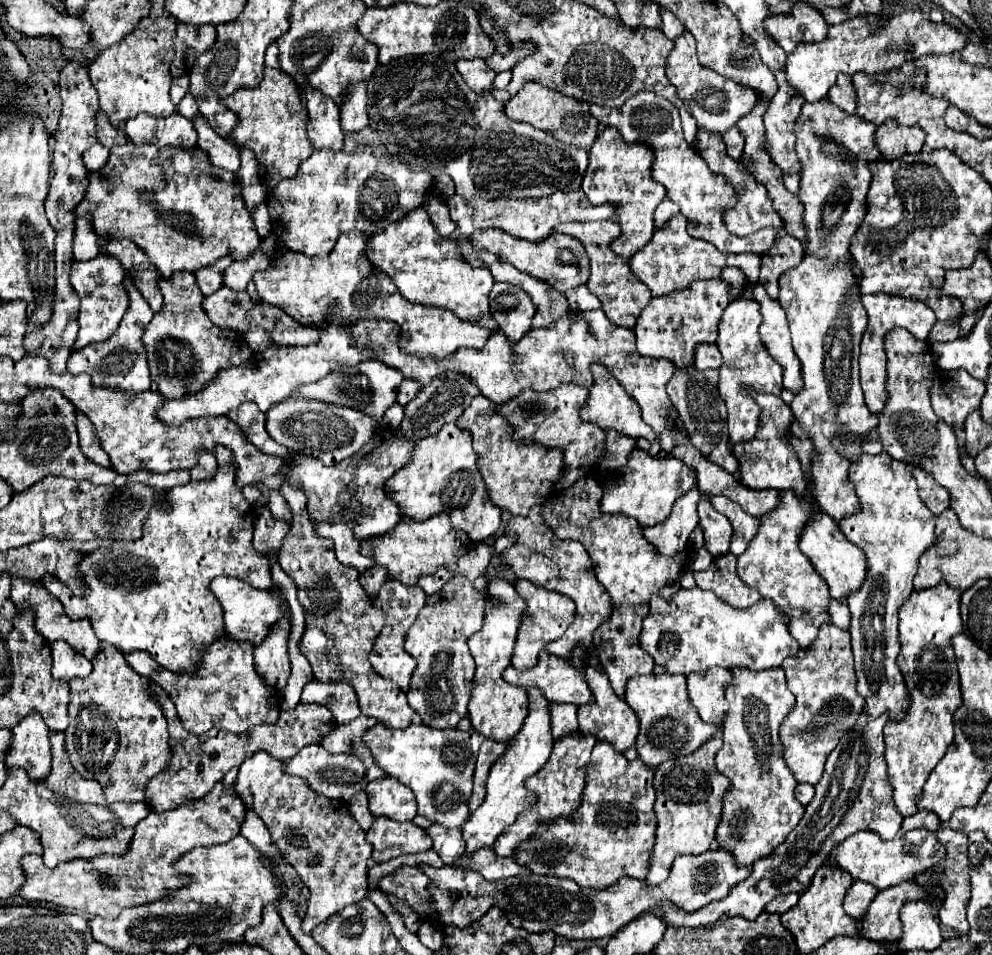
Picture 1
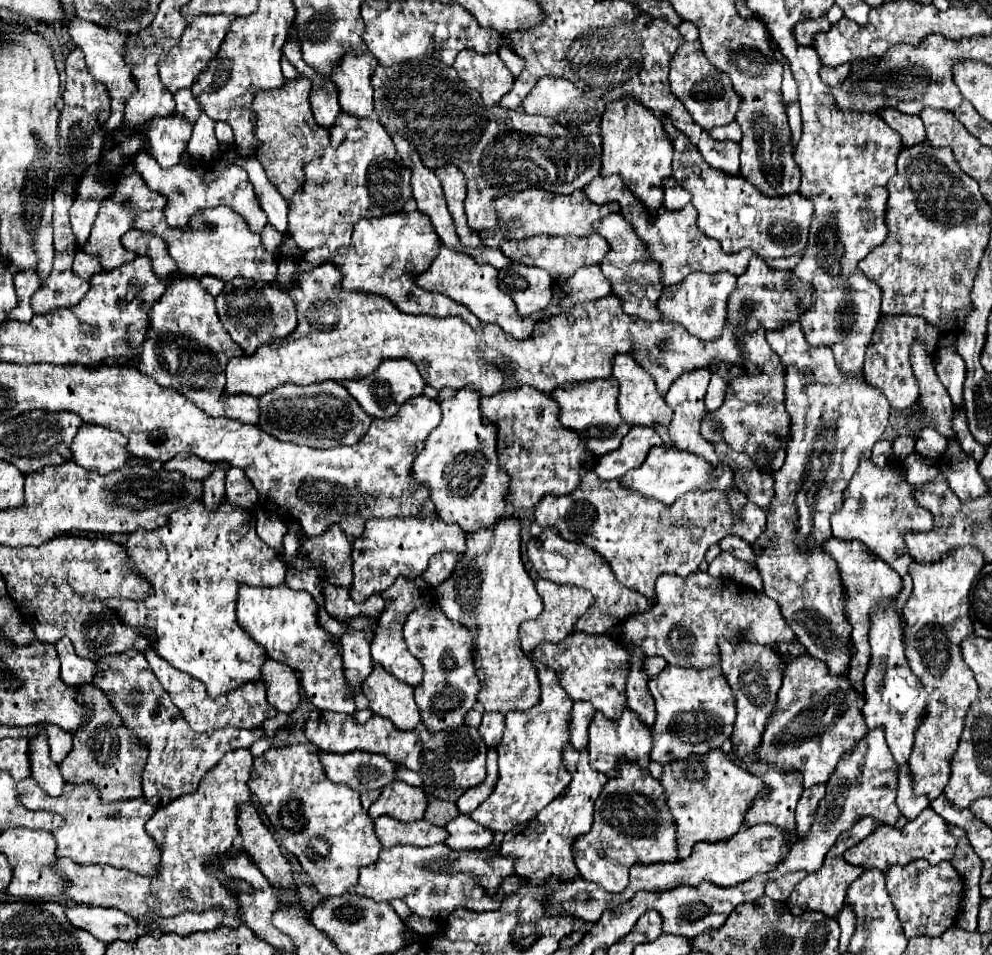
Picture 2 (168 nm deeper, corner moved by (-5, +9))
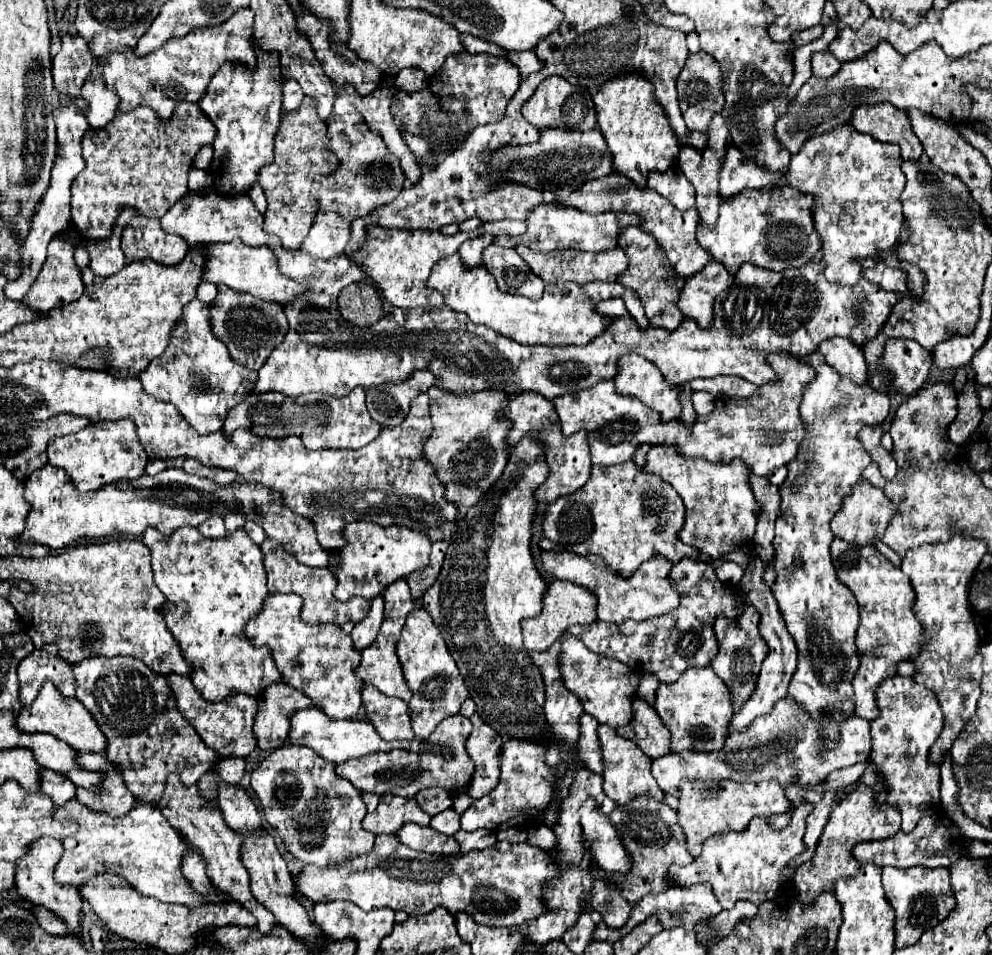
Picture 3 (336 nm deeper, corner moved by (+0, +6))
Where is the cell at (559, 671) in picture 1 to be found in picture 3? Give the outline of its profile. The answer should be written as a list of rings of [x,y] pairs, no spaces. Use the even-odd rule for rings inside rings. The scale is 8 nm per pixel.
[[[563,634],[561,638],[559,666],[565,688],[581,700],[585,712],[597,718],[599,724],[619,728],[631,722],[631,700],[639,684],[639,674],[635,674],[629,666],[617,662],[615,658],[607,658],[605,654],[591,652],[573,634]]]

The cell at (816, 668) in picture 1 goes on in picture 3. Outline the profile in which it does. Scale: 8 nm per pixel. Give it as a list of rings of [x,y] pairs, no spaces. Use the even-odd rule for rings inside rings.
[[[781,698],[771,714],[763,714],[751,722],[743,732],[729,734],[723,750],[719,752],[683,752],[665,754],[653,762],[653,778],[663,792],[679,796],[677,786],[681,778],[703,778],[703,780],[735,780],[735,782],[763,782],[777,780],[783,788],[795,782],[797,786],[817,786],[827,780],[833,770],[855,766],[865,762],[871,752],[869,722],[857,716],[839,720],[839,746],[823,750],[819,742],[819,722],[799,706],[793,698]]]

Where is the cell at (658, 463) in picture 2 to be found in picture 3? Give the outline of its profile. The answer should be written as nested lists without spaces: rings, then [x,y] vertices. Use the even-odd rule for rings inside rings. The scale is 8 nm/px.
[[[655,446],[647,452],[647,464],[643,470],[659,474],[659,478],[669,482],[683,498],[686,513],[679,534],[682,542],[699,548],[715,560],[733,550],[751,550],[759,504],[747,480],[749,468],[741,460],[733,460],[731,464],[713,464],[703,458],[685,458],[677,454],[673,446]]]

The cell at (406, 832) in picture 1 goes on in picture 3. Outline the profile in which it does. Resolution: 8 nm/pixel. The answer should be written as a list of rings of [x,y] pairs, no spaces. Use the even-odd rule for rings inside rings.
[[[405,824],[395,832],[395,836],[399,838],[399,842],[403,842],[405,846],[411,846],[413,850],[431,852],[431,854],[457,854],[459,852],[459,844],[455,842],[453,836],[441,834],[429,826],[423,828],[415,824]]]

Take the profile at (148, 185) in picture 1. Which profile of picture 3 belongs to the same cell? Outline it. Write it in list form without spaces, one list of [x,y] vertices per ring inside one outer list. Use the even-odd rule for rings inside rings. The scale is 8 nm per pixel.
[[[233,240],[229,244],[205,244],[205,268],[203,268],[203,280],[213,284],[227,284],[229,288],[237,292],[249,292],[261,300],[271,300],[285,304],[305,292],[305,286],[285,278],[277,268],[277,258],[269,246],[247,246],[241,240]]]

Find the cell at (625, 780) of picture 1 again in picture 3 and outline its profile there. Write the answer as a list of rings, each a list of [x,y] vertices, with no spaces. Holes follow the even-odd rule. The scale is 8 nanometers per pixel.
[[[639,796],[631,800],[631,810],[629,804],[617,806],[609,814],[609,820],[619,830],[623,846],[631,854],[631,870],[623,874],[623,878],[619,878],[619,892],[631,904],[639,902],[639,898],[643,898],[645,894],[657,894],[669,888],[665,882],[665,874],[671,864],[683,866],[693,862],[693,856],[687,854],[681,826],[677,824],[677,812],[671,810],[667,804]]]

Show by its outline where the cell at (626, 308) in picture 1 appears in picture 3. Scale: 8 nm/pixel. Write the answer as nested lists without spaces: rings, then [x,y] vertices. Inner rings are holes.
[[[639,226],[623,228],[623,234],[619,234],[619,248],[627,254],[629,266],[623,274],[619,274],[617,282],[623,284],[625,288],[631,288],[637,292],[641,304],[645,306],[645,314],[647,314],[647,320],[651,326],[675,330],[679,326],[679,322],[683,320],[683,314],[675,308],[673,302],[679,298],[685,278],[675,274],[675,270],[667,262],[667,256],[659,248],[655,238],[651,238],[651,234],[645,234]]]

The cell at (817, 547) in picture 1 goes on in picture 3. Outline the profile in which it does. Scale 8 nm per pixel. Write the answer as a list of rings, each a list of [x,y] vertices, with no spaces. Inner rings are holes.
[[[835,538],[831,542],[831,560],[837,568],[837,578],[855,594],[861,622],[857,630],[857,648],[861,654],[861,666],[853,678],[853,702],[855,702],[855,716],[873,720],[879,716],[875,704],[875,686],[897,672],[899,660],[909,660],[911,656],[919,654],[919,622],[913,616],[913,600],[915,592],[909,584],[909,578],[895,568],[883,554],[869,546],[855,546],[845,540]]]

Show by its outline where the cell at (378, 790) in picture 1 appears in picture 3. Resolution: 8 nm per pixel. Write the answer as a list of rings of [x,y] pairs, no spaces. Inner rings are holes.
[[[383,794],[379,806],[363,818],[363,828],[373,834],[393,834],[405,822],[415,822],[419,826],[429,826],[431,816],[421,810],[415,798],[401,798],[393,794]]]

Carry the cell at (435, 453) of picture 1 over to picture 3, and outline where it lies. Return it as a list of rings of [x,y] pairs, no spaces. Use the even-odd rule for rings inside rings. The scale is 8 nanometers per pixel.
[[[481,390],[471,394],[445,394],[431,400],[433,434],[423,446],[425,462],[437,470],[437,478],[443,480],[445,500],[457,504],[457,520],[463,520],[467,510],[475,506],[493,482],[499,480],[507,466],[509,448],[505,446],[511,422],[497,420],[497,412],[507,406],[507,394],[499,390]]]

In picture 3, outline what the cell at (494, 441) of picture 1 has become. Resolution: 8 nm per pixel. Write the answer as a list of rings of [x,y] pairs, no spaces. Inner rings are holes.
[[[523,392],[523,394],[515,394],[515,398],[509,398],[507,406],[503,410],[499,410],[497,414],[499,420],[509,420],[511,432],[509,432],[509,440],[507,446],[515,448],[515,444],[523,438],[523,436],[535,436],[541,440],[543,444],[543,452],[545,452],[545,462],[549,466],[549,476],[547,480],[535,490],[535,500],[537,502],[555,502],[561,496],[573,494],[575,490],[579,490],[589,474],[591,474],[591,456],[589,456],[589,446],[587,446],[587,436],[585,432],[573,434],[573,436],[563,436],[559,430],[559,418],[555,414],[555,408],[551,404],[551,400],[535,394],[535,392]]]

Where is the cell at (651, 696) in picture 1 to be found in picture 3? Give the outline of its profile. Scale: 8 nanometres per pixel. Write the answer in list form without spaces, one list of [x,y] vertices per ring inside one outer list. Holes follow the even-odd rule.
[[[711,666],[705,668],[689,668],[685,670],[677,682],[661,682],[653,706],[661,718],[661,722],[671,732],[671,752],[687,752],[687,750],[721,750],[727,738],[727,728],[733,716],[731,694],[723,680],[713,674]]]

